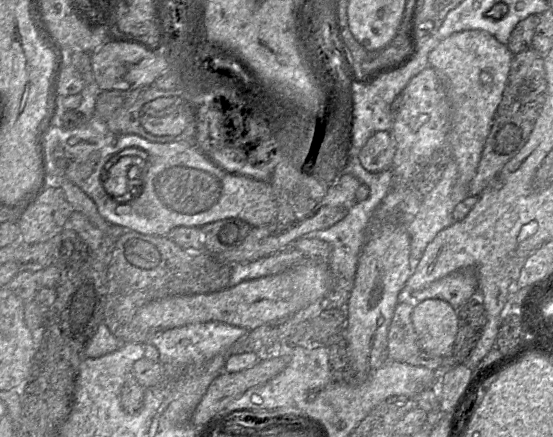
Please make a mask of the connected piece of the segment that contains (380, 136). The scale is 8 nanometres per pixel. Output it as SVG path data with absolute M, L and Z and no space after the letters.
M377 131L358 151L361 165L370 172L390 169L395 154L395 141L389 131Z

